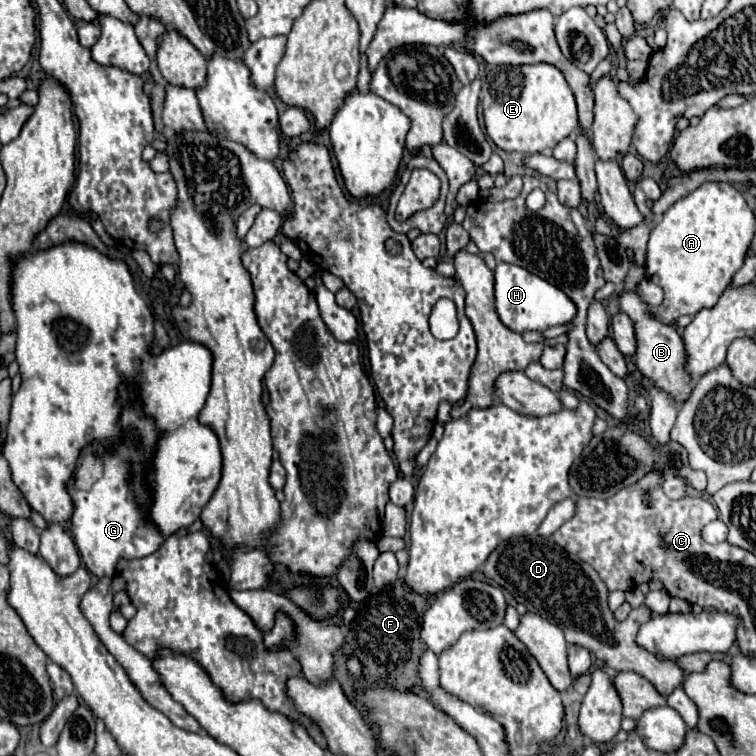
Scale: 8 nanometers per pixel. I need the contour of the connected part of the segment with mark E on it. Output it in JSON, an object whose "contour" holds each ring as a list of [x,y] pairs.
{"contour":[[[550,64],[490,66],[482,86],[482,108],[488,136],[506,152],[548,152],[578,128],[574,94],[562,72]]]}

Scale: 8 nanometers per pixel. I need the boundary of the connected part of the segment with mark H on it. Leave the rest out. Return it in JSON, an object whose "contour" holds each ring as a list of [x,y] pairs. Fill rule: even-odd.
{"contour":[[[500,262],[494,270],[494,278],[496,278],[496,312],[502,324],[518,334],[530,330],[544,332],[546,328],[570,322],[576,316],[576,304],[572,304],[572,300],[568,300],[568,296],[560,292],[560,288],[548,284],[546,280],[538,278],[536,274],[530,274],[528,270],[516,264]]]}

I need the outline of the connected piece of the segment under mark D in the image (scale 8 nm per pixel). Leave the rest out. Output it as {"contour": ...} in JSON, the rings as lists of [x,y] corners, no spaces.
{"contour":[[[534,534],[502,542],[488,556],[482,572],[492,584],[508,590],[528,612],[536,612],[556,624],[564,632],[568,644],[588,648],[606,668],[616,672],[636,672],[652,682],[662,696],[668,696],[678,684],[682,684],[684,672],[674,662],[662,662],[636,644],[640,624],[646,624],[654,612],[648,606],[638,606],[626,620],[618,622],[608,608],[608,592],[596,570],[576,554],[568,554],[552,538]]]}

